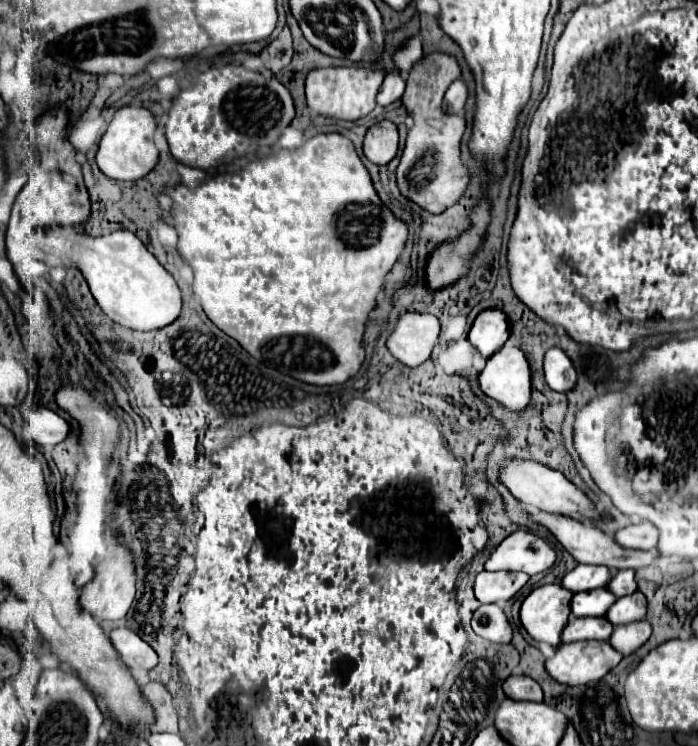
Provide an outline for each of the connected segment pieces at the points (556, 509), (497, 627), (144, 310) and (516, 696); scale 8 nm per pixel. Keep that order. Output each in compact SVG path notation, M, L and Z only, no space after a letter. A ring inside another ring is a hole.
M509 460L501 468L501 480L511 490L511 494L523 502L523 508L527 510L541 510L549 514L561 514L561 516L579 516L581 522L591 522L589 512L595 512L595 504L589 500L589 496L579 490L575 484L571 484L561 472L541 466L539 462L527 462L527 460Z
M483 604L475 610L471 626L475 630L477 636L489 640L489 642L497 642L497 644L509 644L513 638L513 630L511 624L507 620L507 616L503 614L503 610L497 604Z
M49 226L39 230L39 242L35 244L33 258L49 268L57 266L77 266L85 276L93 298L103 308L103 312L117 324L133 330L159 330L175 322L181 314L181 290L173 276L157 262L157 258L143 246L143 242L127 230L117 230L107 236L89 236L73 226Z
M509 676L503 682L503 690L511 700L533 700L543 702L541 686L529 676Z

